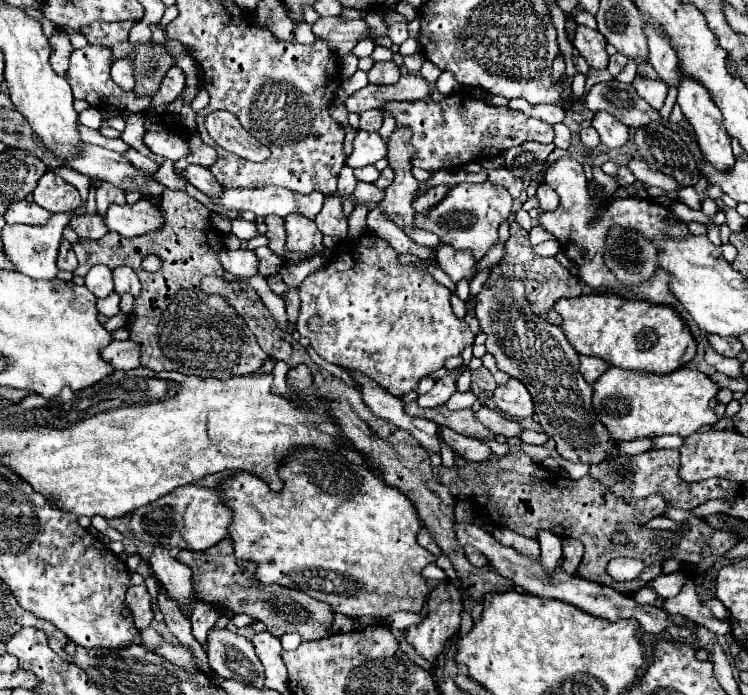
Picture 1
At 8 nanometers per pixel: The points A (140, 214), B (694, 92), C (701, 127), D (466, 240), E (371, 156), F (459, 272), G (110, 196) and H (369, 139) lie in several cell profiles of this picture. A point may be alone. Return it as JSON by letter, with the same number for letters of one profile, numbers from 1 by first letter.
{"A":1,"B":2,"C":2,"D":3,"E":4,"F":5,"G":6,"H":4}

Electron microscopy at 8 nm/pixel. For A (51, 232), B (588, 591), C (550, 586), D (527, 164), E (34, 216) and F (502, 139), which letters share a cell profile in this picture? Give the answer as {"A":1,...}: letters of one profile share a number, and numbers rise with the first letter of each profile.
{"A":1,"B":2,"C":2,"D":3,"E":4,"F":5}

